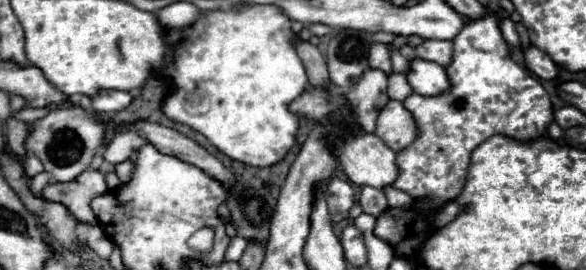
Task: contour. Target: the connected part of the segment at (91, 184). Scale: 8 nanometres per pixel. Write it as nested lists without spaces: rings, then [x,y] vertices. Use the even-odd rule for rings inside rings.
[[[88,169],[70,183],[46,185],[42,197],[52,203],[62,203],[68,209],[68,213],[80,223],[100,225],[98,217],[90,207],[90,201],[102,193],[108,193],[104,175],[100,171]]]

